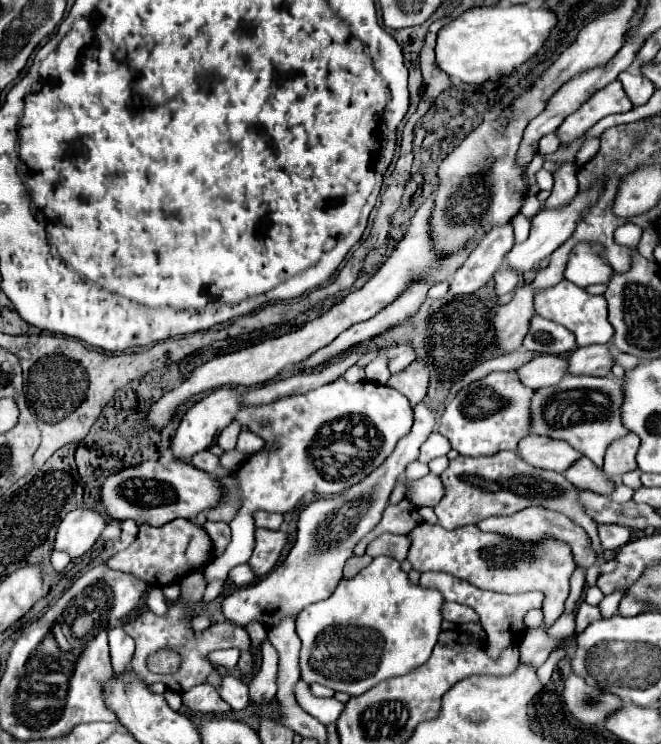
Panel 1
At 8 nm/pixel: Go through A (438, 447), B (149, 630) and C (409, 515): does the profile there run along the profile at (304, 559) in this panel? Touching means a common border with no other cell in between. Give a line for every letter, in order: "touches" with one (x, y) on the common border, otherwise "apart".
A: touches (424, 442)
B: touches (235, 623)
C: touches (370, 531)

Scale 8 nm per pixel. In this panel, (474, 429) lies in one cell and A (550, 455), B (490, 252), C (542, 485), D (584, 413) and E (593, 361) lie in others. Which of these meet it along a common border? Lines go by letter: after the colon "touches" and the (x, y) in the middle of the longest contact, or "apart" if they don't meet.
A: touches (520, 441)
B: apart
C: touches (488, 455)
D: touches (530, 412)
E: apart

